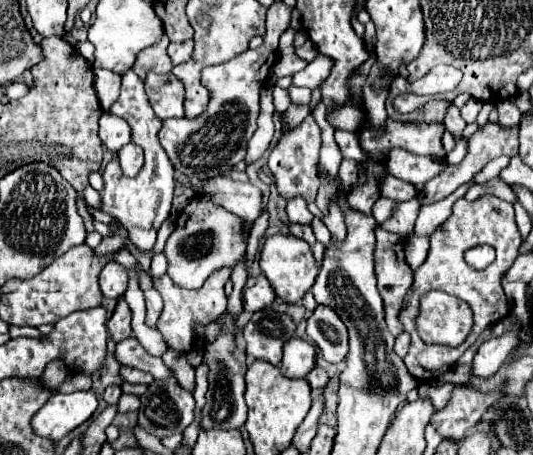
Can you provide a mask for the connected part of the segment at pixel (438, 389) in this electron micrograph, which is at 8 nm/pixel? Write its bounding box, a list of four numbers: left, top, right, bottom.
[419,383,455,409]

